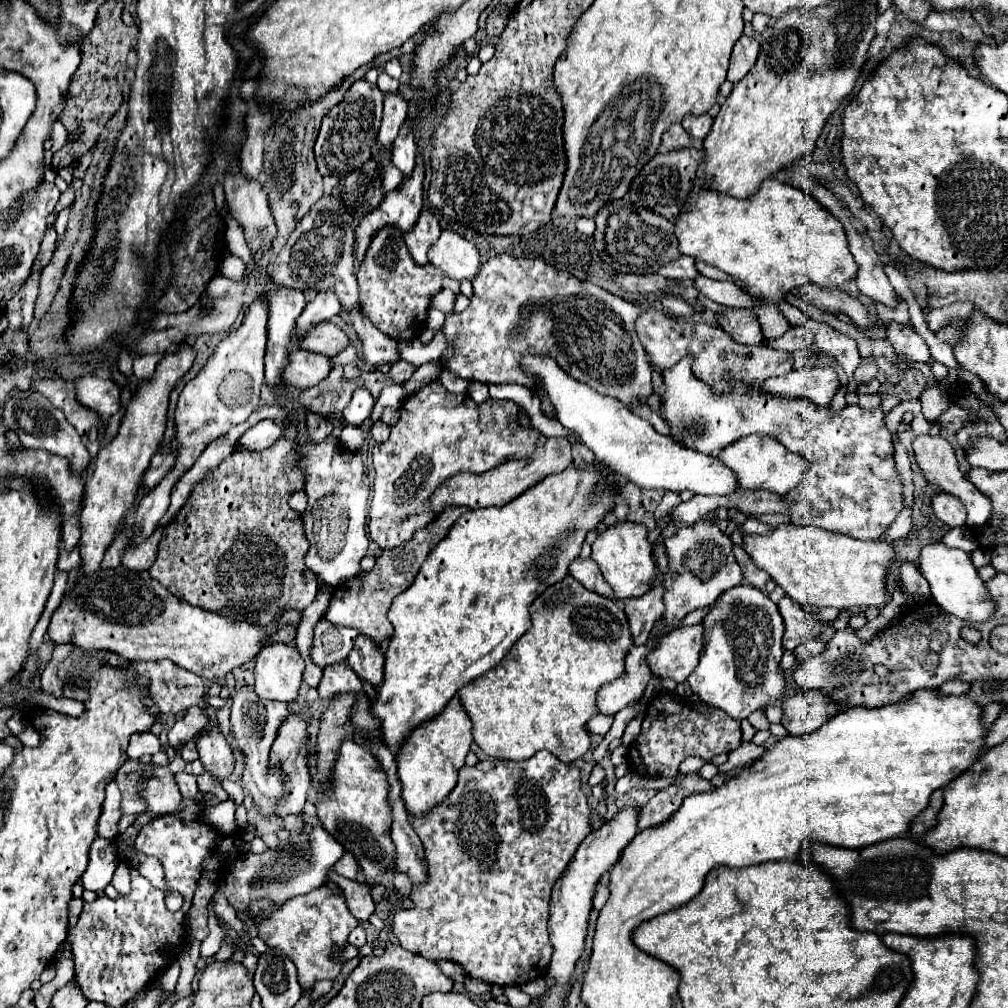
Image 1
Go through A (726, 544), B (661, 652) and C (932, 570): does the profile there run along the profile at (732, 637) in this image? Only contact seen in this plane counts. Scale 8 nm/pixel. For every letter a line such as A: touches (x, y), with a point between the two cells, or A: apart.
A: touches (726, 590)
B: touches (699, 653)
C: apart

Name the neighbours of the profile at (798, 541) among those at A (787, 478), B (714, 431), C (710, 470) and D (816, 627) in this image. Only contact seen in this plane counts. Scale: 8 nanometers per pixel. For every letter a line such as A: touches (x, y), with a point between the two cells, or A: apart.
A: apart
B: touches (834, 532)
C: apart
D: touches (799, 603)

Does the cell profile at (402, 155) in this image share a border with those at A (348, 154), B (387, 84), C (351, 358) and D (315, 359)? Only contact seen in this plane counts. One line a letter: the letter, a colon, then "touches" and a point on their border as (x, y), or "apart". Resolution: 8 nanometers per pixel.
A: apart
B: apart
C: apart
D: apart

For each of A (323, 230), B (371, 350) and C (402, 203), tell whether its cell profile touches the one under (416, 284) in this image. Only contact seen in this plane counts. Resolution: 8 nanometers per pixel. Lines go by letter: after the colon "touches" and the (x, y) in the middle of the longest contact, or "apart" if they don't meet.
A: touches (357, 284)
B: touches (374, 324)
C: touches (374, 236)

